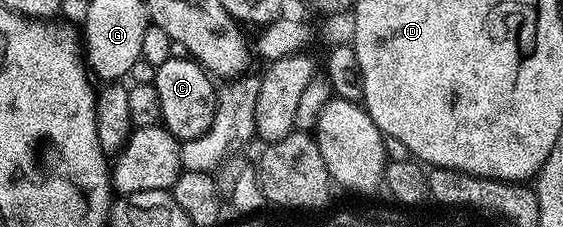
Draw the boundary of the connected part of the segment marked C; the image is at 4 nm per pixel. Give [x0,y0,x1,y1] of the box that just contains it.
[155,57,218,141]

